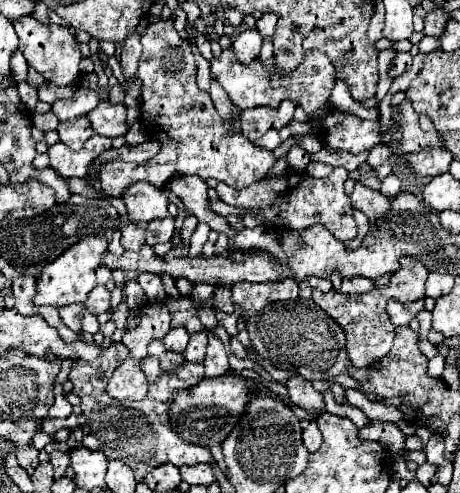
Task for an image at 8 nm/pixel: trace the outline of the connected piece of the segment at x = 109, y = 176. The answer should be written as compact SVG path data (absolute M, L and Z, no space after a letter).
M158 19L152 23L142 37L142 57L138 67L138 77L142 79L142 119L148 127L152 139L156 139L162 149L144 165L130 163L106 163L100 171L102 191L110 197L118 197L130 183L148 181L162 189L170 179L180 175L198 175L204 181L214 177L224 181L234 189L244 189L256 181L266 179L270 167L274 165L274 155L268 149L254 147L240 131L228 135L224 123L208 93L200 91L196 85L196 61L192 57L190 43L178 35L172 19Z

